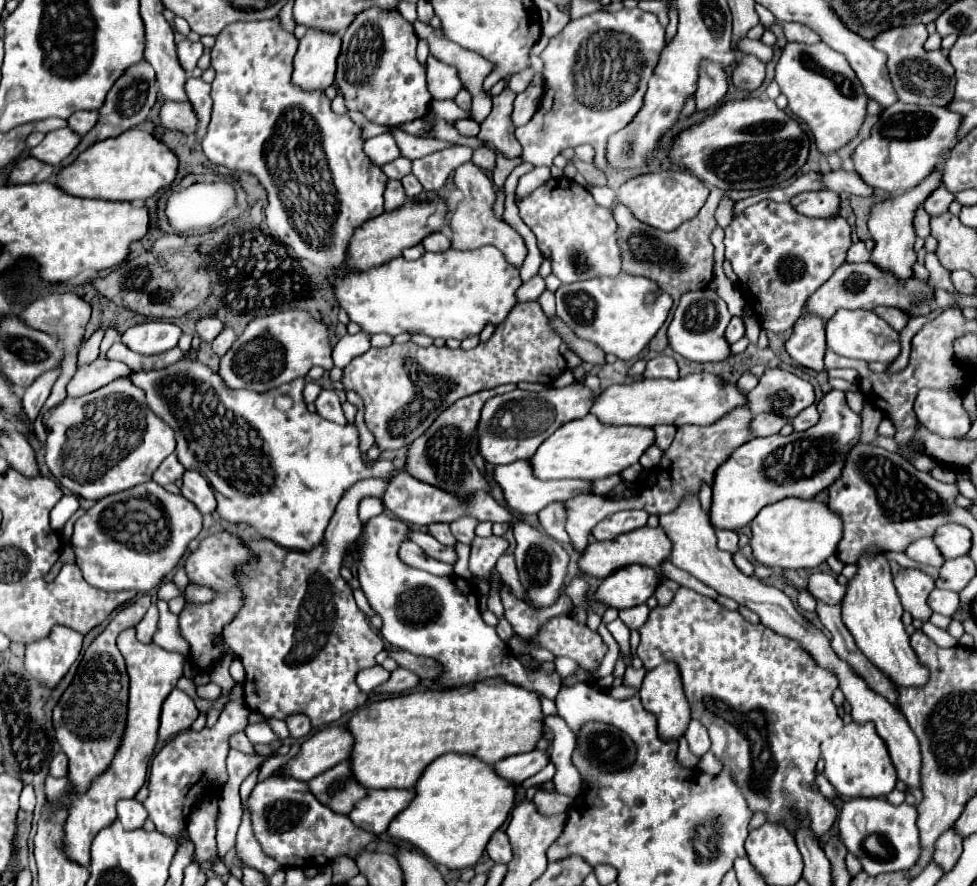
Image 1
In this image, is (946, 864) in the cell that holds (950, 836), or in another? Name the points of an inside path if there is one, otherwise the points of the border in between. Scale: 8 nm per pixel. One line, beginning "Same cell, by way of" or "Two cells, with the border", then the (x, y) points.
Same cell, by way of (949, 850)

